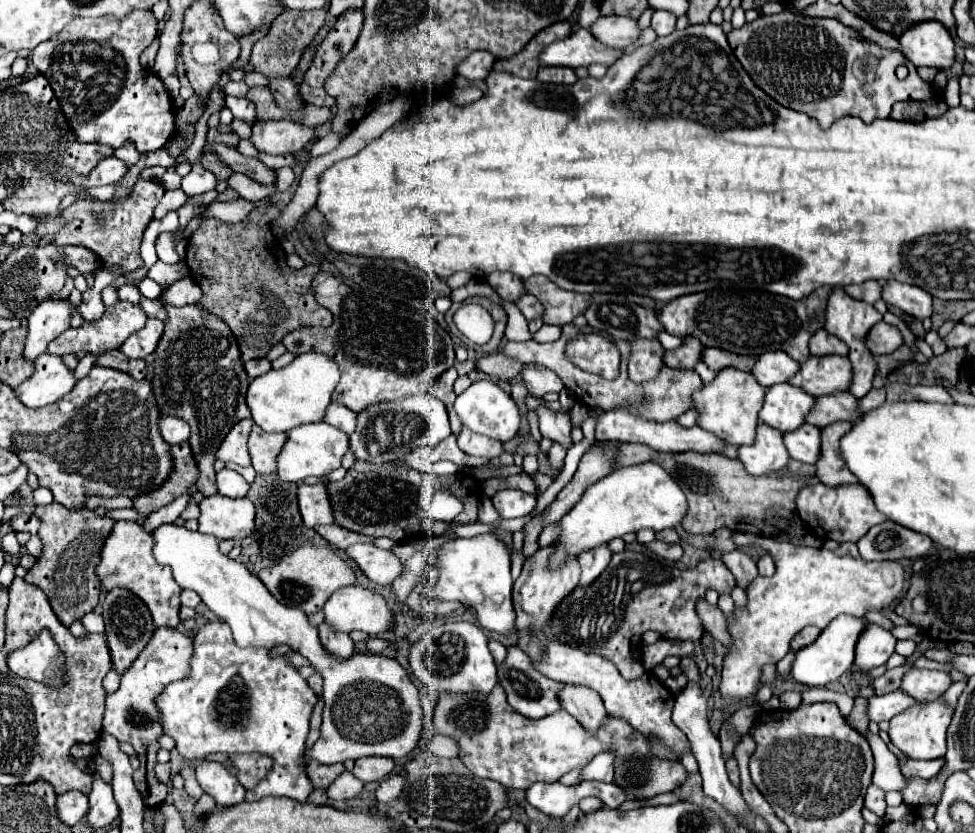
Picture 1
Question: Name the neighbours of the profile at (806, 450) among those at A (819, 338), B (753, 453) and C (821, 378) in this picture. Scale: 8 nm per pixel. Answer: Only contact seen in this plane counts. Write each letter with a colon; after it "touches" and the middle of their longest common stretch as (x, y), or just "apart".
A: apart
B: touches (785, 446)
C: apart

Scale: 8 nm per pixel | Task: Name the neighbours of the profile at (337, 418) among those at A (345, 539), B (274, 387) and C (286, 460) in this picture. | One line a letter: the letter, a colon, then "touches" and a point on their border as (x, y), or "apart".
A: apart
B: touches (325, 410)
C: touches (336, 427)

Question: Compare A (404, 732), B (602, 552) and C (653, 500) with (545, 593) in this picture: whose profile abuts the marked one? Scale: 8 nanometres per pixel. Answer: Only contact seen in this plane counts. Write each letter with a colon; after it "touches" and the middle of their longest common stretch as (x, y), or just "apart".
A: apart
B: touches (580, 569)
C: touches (563, 562)

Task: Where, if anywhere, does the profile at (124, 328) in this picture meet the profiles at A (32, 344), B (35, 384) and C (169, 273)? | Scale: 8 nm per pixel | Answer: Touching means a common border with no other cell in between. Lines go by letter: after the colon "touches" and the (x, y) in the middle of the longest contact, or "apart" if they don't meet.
A: touches (55, 338)
B: touches (54, 354)
C: apart

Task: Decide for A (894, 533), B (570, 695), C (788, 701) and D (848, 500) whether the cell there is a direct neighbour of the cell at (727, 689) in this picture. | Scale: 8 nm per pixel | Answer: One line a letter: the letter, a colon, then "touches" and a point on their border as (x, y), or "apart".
A: touches (872, 560)
B: apart
C: apart
D: touches (848, 541)

